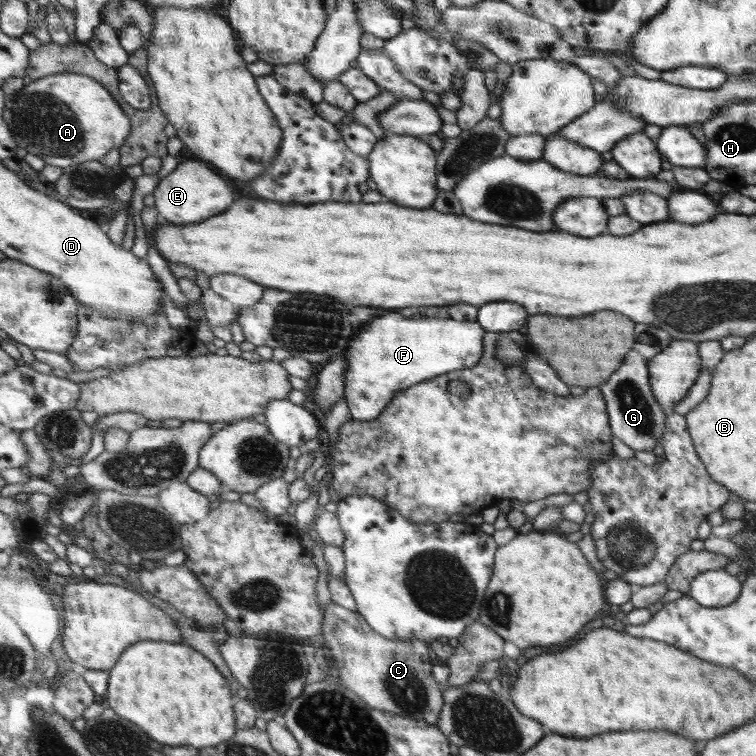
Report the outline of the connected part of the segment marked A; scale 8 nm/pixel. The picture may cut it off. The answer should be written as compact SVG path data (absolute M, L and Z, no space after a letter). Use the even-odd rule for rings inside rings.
M62 73L33 80L16 96L7 96L4 118L18 139L18 146L62 169L93 160L103 160L112 150L121 149L132 136L132 114L124 110L111 90L99 79L80 73Z

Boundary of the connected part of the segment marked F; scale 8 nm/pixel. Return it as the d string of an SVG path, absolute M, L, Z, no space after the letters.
M384 314L372 320L348 346L342 396L354 421L375 421L400 390L455 370L472 368L483 358L484 327L478 321L442 318L404 318Z

